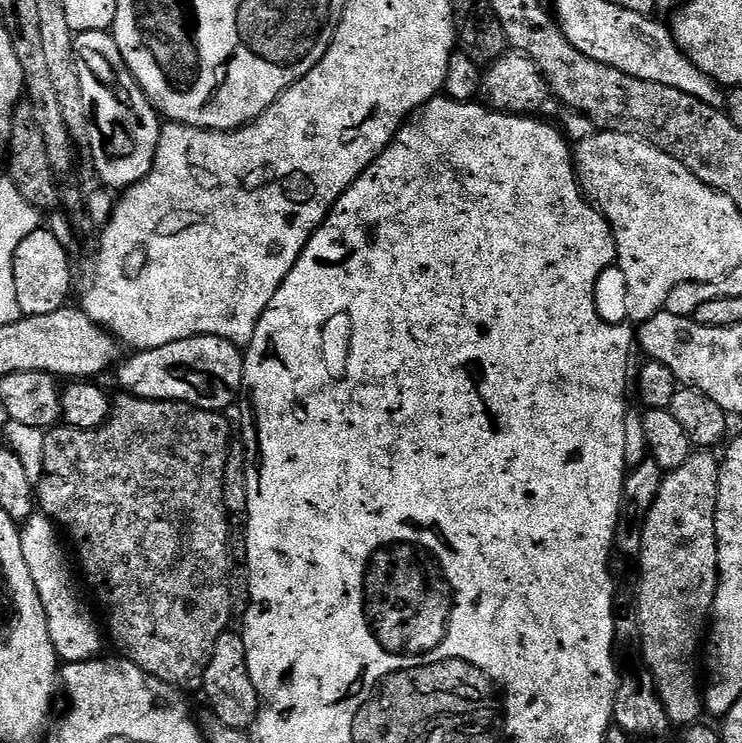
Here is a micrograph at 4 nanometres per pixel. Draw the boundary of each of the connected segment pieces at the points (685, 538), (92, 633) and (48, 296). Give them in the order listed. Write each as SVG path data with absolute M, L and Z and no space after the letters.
M696 450L689 456L686 462L682 462L682 466L678 466L678 470L667 473L661 482L661 488L658 490L656 501L650 510L644 524L644 537L641 542L641 550L638 555L640 562L640 570L646 574L646 584L640 588L640 594L644 605L640 608L640 644L644 647L644 656L648 659L646 663L647 671L651 672L656 679L656 692L660 695L662 706L666 710L669 721L673 725L686 724L692 726L697 723L699 716L705 715L704 698L701 692L702 680L696 677L696 651L701 651L702 637L706 632L706 625L709 623L712 615L712 607L714 606L714 598L718 590L718 546L716 545L716 507L718 506L718 478L720 477L720 460L712 457L713 453L708 450Z
M43 514L32 515L29 520L23 521L20 528L22 555L26 557L30 578L34 578L38 598L42 598L42 606L46 610L50 642L57 657L64 664L78 664L83 660L97 659L101 655L102 628L101 625L100 628L96 625L91 610L80 601L80 596L72 585L72 572L68 569L68 560L64 557L64 548L60 545L59 539L61 540L61 537L58 535L56 525Z
M37 226L14 254L14 290L18 290L18 306L24 316L54 314L69 303L68 291L72 288L72 264L68 261L69 249L54 238L47 227Z

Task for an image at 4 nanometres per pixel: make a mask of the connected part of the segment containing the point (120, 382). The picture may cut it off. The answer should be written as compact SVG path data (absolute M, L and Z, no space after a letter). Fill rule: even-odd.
M195 336L129 356L124 365L115 369L116 384L121 393L140 400L165 400L189 404L203 412L223 413L244 387L244 352L217 336Z

